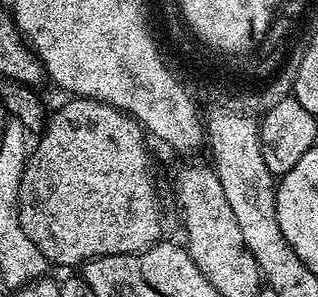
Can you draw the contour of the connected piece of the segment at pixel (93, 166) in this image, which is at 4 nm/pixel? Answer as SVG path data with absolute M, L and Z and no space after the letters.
M82 97L68 98L64 107L59 107L55 112L51 111L41 134L38 136L39 144L34 144L33 150L27 156L27 164L21 173L21 185L19 186L19 220L21 229L25 229L25 237L41 249L41 253L47 258L48 264L60 263L63 267L75 267L87 263L90 259L105 257L106 255L134 255L137 251L143 251L146 247L160 242L163 231L163 207L159 204L159 191L155 188L155 175L151 172L151 155L147 152L147 139L139 122L125 111L119 111L100 99L85 99Z

